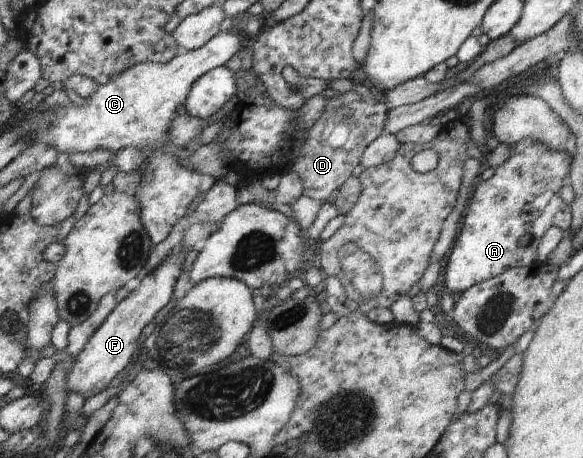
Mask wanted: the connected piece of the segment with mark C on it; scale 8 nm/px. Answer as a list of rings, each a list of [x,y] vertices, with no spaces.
[[[233,28],[226,32],[221,32],[208,41],[207,45],[196,50],[189,50],[184,54],[174,57],[166,64],[154,64],[151,62],[140,63],[124,71],[118,78],[108,84],[98,87],[98,90],[87,99],[83,106],[74,105],[73,107],[60,107],[55,112],[54,121],[48,126],[47,130],[34,130],[33,144],[47,144],[55,148],[58,152],[77,153],[77,151],[93,151],[97,147],[105,148],[111,152],[132,148],[135,146],[142,152],[145,151],[148,159],[144,167],[144,181],[139,188],[135,189],[135,197],[141,202],[141,217],[145,227],[148,229],[152,242],[156,245],[163,239],[169,237],[173,227],[181,217],[190,217],[192,206],[197,199],[205,197],[208,191],[216,184],[218,178],[209,174],[202,174],[195,170],[189,170],[187,165],[183,165],[176,156],[173,155],[173,145],[168,136],[172,121],[176,119],[175,109],[177,105],[184,105],[188,95],[192,91],[193,85],[199,81],[207,72],[211,72],[216,67],[223,66],[231,57],[241,53],[244,41],[243,32]]]

